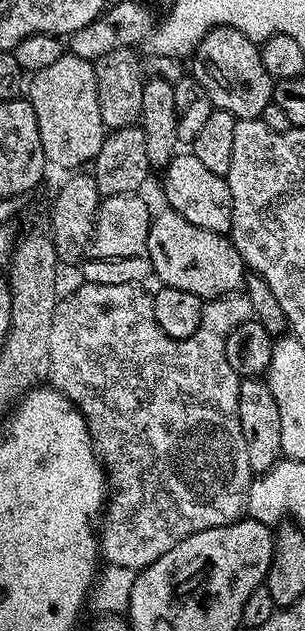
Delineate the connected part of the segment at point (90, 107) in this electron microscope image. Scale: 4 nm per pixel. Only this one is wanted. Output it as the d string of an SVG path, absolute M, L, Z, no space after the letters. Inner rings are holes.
M63 55L60 59L56 59L56 63L44 67L44 71L33 74L28 81L28 99L32 103L32 111L36 111L36 123L40 123L40 143L44 143L44 155L47 162L51 166L54 165L58 169L70 169L66 171L78 171L83 167L89 166L94 160L94 156L100 151L100 147L104 143L107 135L107 127L100 119L100 103L98 102L98 92L96 91L96 71L94 70L94 62L85 61L73 55Z

